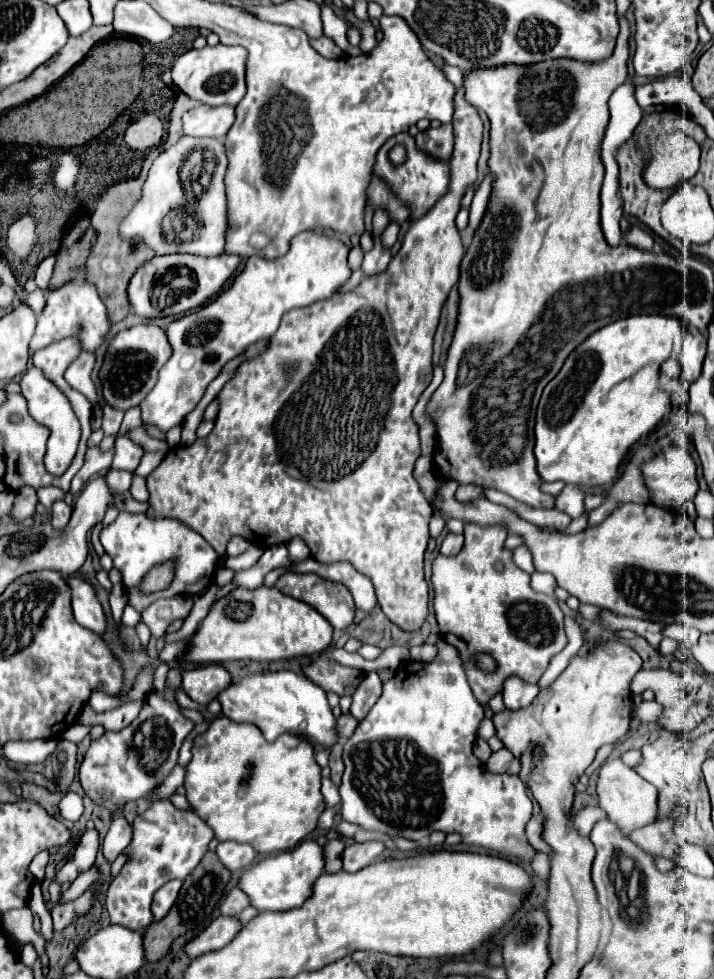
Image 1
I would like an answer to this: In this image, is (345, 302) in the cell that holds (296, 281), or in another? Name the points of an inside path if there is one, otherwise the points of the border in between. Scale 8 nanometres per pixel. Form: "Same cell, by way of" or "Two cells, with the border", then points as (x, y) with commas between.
Two cells, with the border (271, 338), (279, 329), (281, 320), (286, 313), (289, 313), (292, 309), (307, 307), (318, 301), (329, 299), (340, 290)

